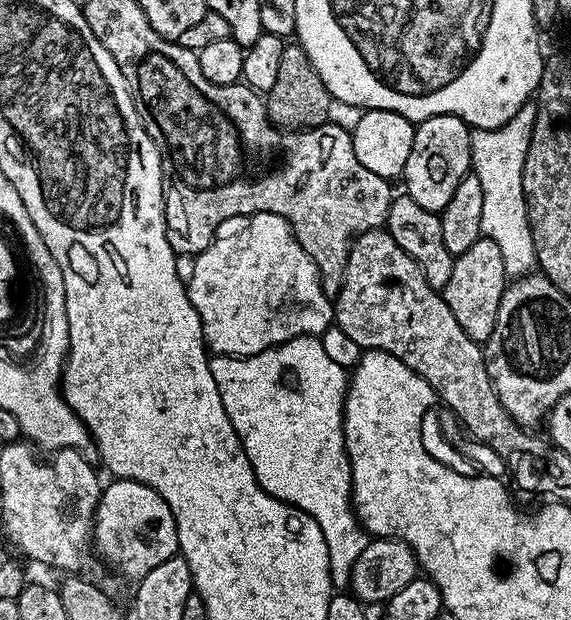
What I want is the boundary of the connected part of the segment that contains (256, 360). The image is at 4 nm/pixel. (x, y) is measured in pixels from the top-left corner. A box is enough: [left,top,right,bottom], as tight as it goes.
[208,336,370,582]

